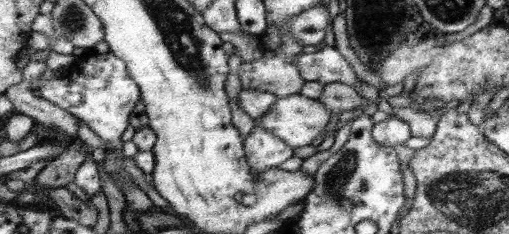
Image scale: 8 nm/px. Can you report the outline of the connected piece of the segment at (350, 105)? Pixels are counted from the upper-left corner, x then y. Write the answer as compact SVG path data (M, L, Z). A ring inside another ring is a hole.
M339 82L330 83L323 88L318 98L332 114L342 114L346 110L362 108L366 114L374 114L379 109L378 105L362 97L353 87Z

